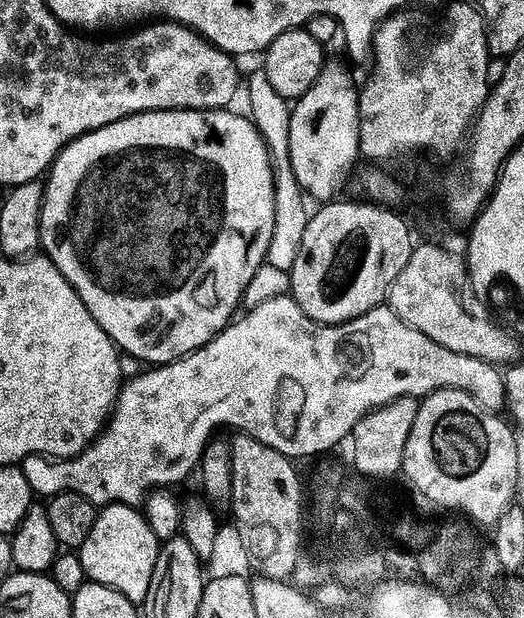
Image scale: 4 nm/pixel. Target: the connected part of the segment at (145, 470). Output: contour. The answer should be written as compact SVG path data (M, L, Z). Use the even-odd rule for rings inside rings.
M290 295L271 299L255 309L250 309L246 314L247 316L245 318L241 319L242 317L240 317L224 329L209 345L203 346L191 354L187 354L175 363L152 367L148 369L149 372L145 372L131 381L128 379L122 385L117 396L116 407L110 417L107 431L102 433L87 449L83 450L78 457L55 461L44 455L27 457L22 462L21 469L25 472L25 478L29 481L29 486L34 491L36 497L50 500L59 494L71 493L85 496L97 508L109 505L138 507L140 505L139 502L142 499L144 501L152 490L171 488L167 486L179 484L185 481L193 472L194 474L196 473L202 459L206 455L207 450L205 448L207 444L208 446L210 445L211 439L209 440L209 432L215 424L235 428L234 431L242 435L247 435L269 448L273 448L273 450L283 454L289 460L299 462L301 458L325 454L329 450L337 447L342 441L345 442L350 437L353 428L365 415L375 409L387 406L397 399L410 397L424 398L434 391L439 390L459 390L466 392L467 382L483 382L483 378L498 378L502 373L496 365L481 358L457 354L451 352L451 350L447 350L447 348L443 348L437 342L433 342L427 335L404 322L390 306L385 304L374 309L373 312L367 314L365 317L359 318L357 321L348 322L346 326L321 325L319 322L312 320ZM315 393L317 393L318 406L323 408L327 414L333 413L333 426L319 427L317 430L317 442L306 442L303 437L297 436L296 426L309 402L309 398L313 397Z

